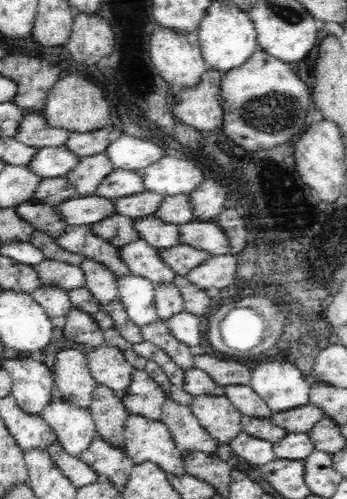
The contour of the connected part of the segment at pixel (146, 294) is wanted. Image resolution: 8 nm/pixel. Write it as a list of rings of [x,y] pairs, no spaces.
[[[142,276],[117,277],[117,300],[122,303],[130,320],[143,327],[158,320],[154,293],[155,284]]]

